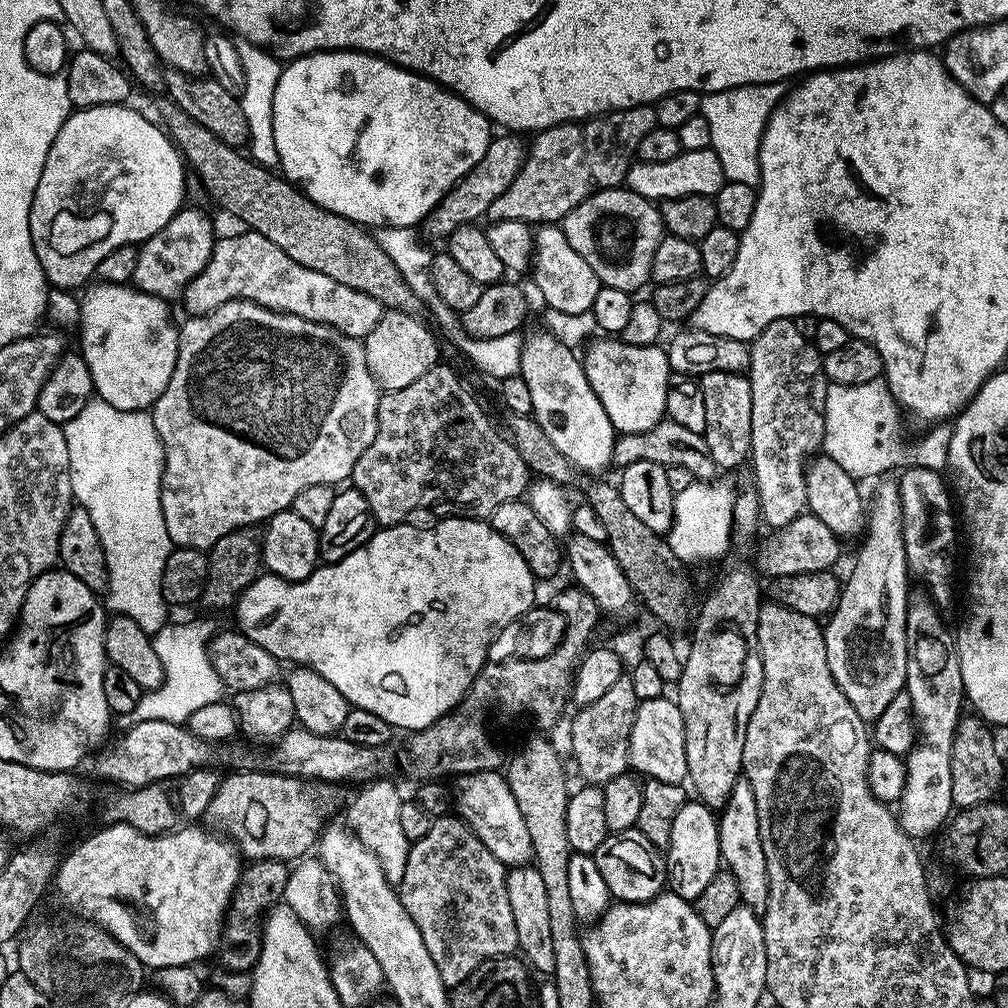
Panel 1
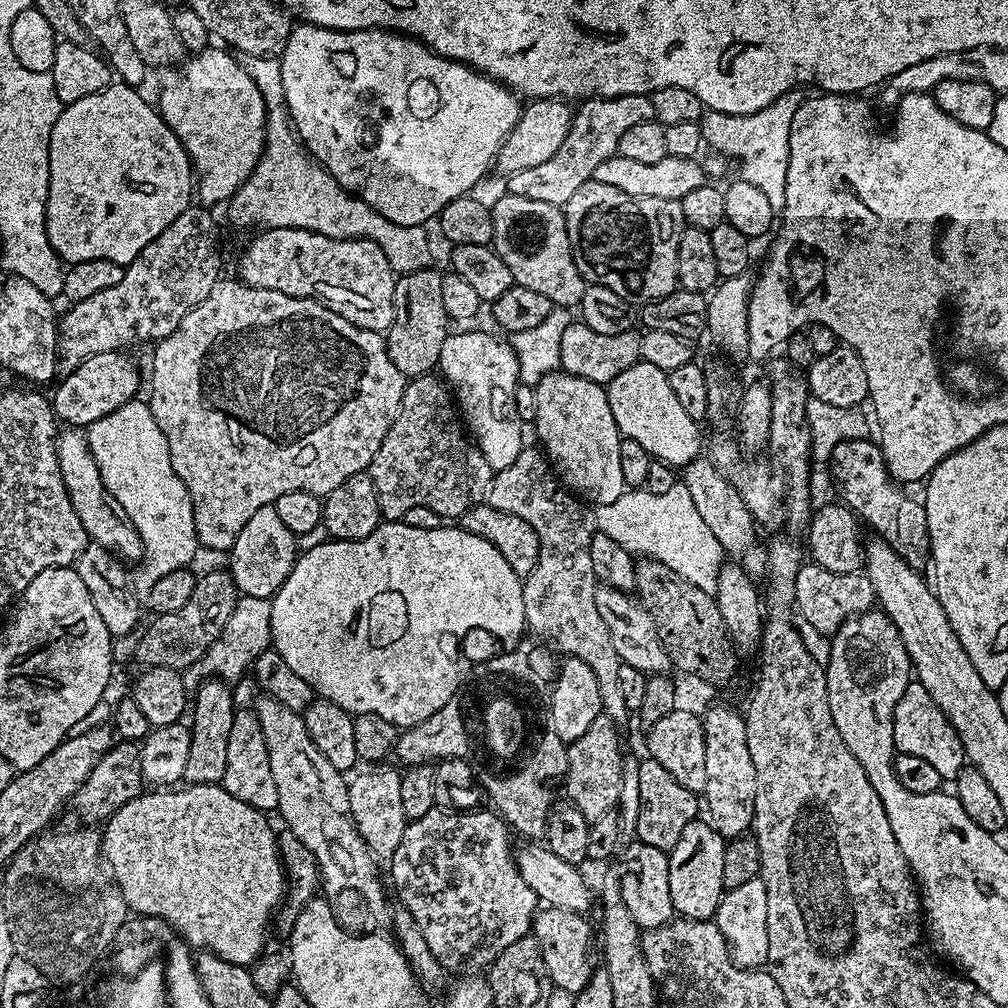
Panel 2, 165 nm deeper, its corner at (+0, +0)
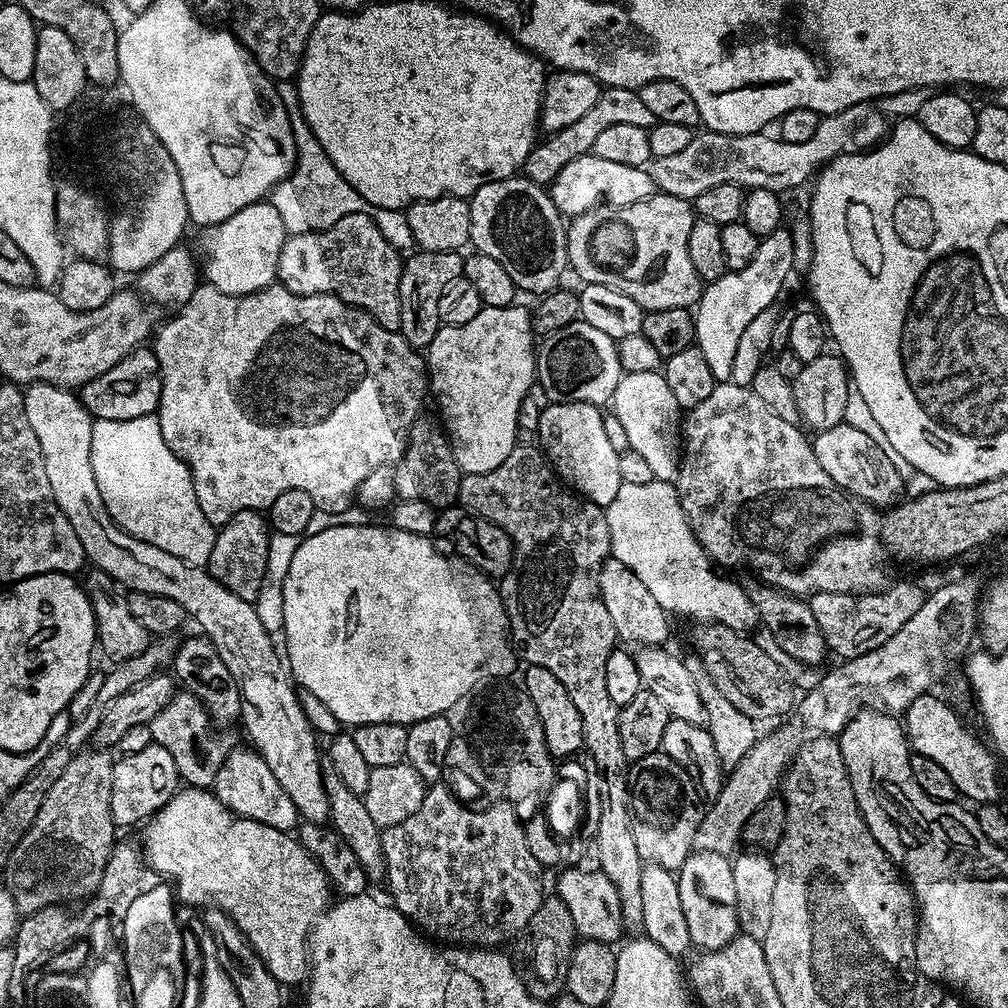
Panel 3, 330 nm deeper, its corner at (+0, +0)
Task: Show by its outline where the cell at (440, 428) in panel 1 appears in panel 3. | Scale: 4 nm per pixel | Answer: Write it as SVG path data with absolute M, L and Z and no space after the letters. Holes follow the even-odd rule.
M416 419L410 430L406 450L394 466L394 486L399 499L421 500L443 510L457 503L462 471L455 461L445 429L439 423L424 419Z

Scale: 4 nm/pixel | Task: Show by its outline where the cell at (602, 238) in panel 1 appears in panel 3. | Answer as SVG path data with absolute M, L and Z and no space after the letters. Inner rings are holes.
M663 194L621 208L591 208L587 216L571 217L566 228L571 271L576 271L584 284L610 286L650 312L691 309L698 304L702 291L700 275L690 262L693 219L694 208L689 201Z

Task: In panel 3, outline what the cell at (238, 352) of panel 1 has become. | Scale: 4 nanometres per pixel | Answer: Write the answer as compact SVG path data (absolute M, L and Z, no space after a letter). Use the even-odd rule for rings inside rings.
M200 282L194 294L190 294L187 302L180 305L173 316L176 317L169 324L159 325L154 336L154 351L160 363L162 382L158 419L166 446L170 446L170 450L174 450L174 454L190 470L198 506L202 506L202 514L206 514L206 522L210 522L213 528L221 529L242 510L267 510L274 498L278 498L278 494L286 494L286 490L306 490L306 494L314 498L314 506L319 511L329 514L344 512L353 507L356 487L366 474L370 474L370 470L387 464L395 466L402 458L410 430L421 415L420 399L430 388L429 373L425 357L411 348L399 332L383 328L369 312L342 302L337 296L299 296L286 290L279 282L254 294L241 296L222 294L222 290L213 284Z

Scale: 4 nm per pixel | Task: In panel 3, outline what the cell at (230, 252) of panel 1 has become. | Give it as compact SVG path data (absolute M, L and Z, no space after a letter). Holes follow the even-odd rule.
M367 211L346 214L334 226L322 228L319 232L303 232L297 236L289 235L282 246L282 254L278 254L279 283L299 296L337 296L342 302L369 312L386 330L399 332L402 322L402 306L400 305L400 269L401 253L386 238L382 238L382 230L372 221Z

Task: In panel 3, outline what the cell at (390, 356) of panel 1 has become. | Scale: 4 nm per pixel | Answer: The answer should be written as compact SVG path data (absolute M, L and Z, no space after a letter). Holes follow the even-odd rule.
M416 250L412 257L403 261L400 269L400 305L402 322L399 333L411 348L427 349L438 334L441 322L438 318L438 298L450 282L461 279L464 274L464 256L460 252L425 252Z

